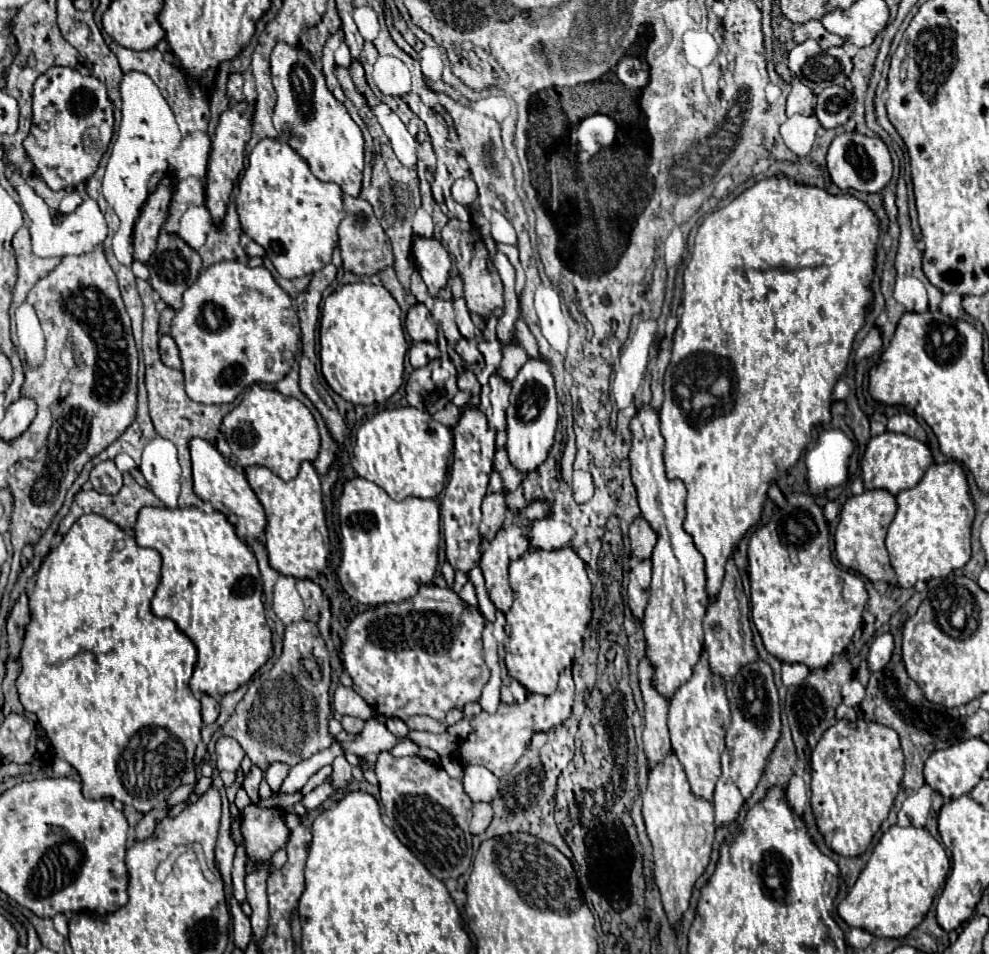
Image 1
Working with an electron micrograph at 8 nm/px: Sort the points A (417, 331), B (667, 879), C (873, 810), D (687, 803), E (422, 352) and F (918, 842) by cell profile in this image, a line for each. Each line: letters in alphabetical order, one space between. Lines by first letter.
A
B D
C
E
F

